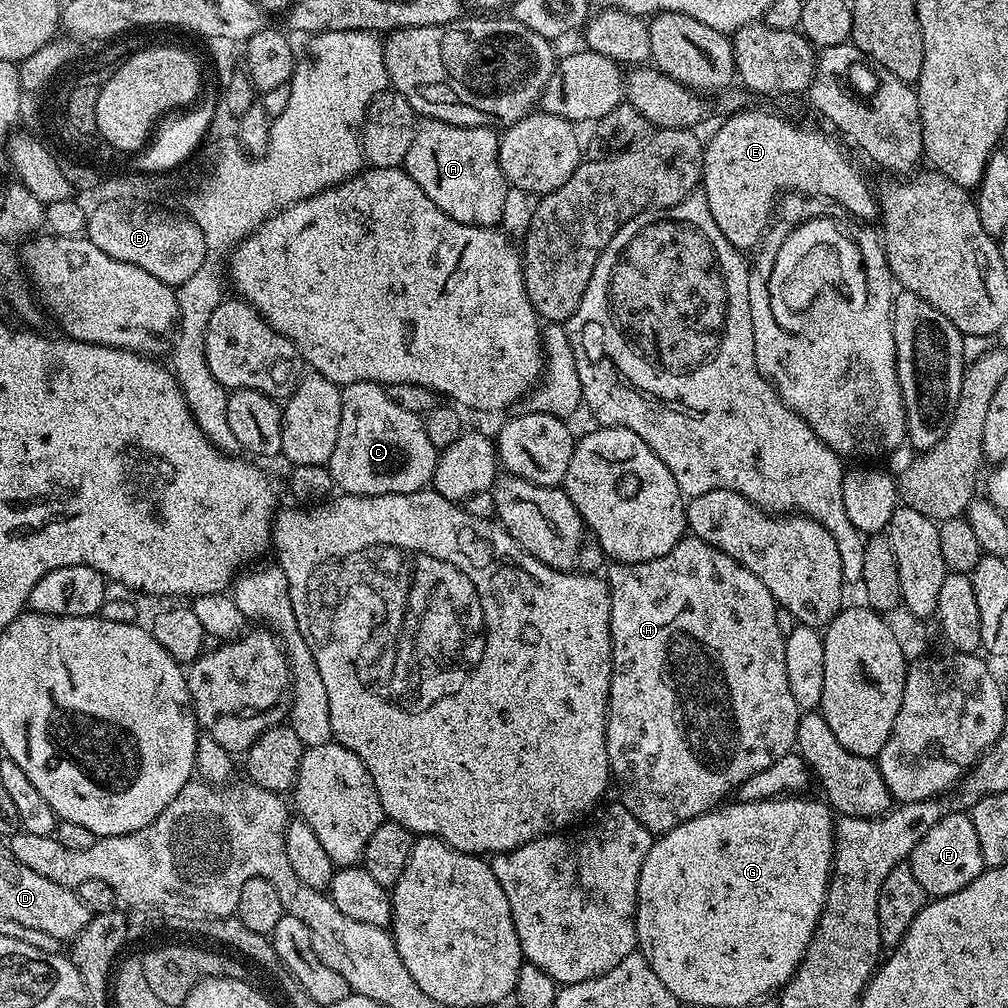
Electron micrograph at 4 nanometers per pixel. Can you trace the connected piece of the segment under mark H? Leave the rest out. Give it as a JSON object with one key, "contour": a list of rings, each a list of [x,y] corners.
{"contour":[[[685,534],[676,543],[674,550],[670,550],[670,554],[662,554],[662,558],[654,558],[650,562],[642,562],[641,564],[621,564],[616,562],[611,567],[607,569],[607,572],[609,572],[606,572],[608,593],[612,599],[610,602],[612,681],[610,682],[610,690],[608,691],[608,767],[611,775],[614,777],[615,787],[616,784],[620,787],[620,796],[618,796],[619,803],[624,804],[626,810],[630,810],[630,814],[634,814],[634,818],[638,818],[638,822],[642,822],[642,826],[646,826],[648,832],[663,834],[674,830],[674,826],[678,826],[690,818],[698,818],[702,814],[712,811],[713,808],[723,805],[735,793],[736,787],[742,782],[746,782],[746,778],[758,774],[758,770],[766,770],[766,766],[774,766],[774,762],[778,762],[778,758],[782,758],[787,752],[793,751],[796,747],[796,731],[798,730],[798,722],[800,721],[802,711],[795,704],[794,697],[790,694],[790,689],[787,685],[786,650],[784,649],[785,633],[783,631],[780,632],[780,620],[776,617],[778,605],[775,598],[770,594],[770,590],[766,590],[766,586],[762,586],[759,578],[754,578],[754,574],[750,574],[750,570],[746,570],[746,566],[734,562],[734,558],[722,554],[722,550],[718,550],[714,546],[702,542],[696,536]]]}

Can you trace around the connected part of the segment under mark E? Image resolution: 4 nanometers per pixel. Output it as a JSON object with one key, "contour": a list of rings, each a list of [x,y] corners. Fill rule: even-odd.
{"contour":[[[748,111],[731,113],[725,119],[728,121],[704,144],[702,194],[726,242],[741,250],[749,250],[748,248],[752,247],[755,249],[755,244],[763,238],[764,231],[768,228],[768,219],[774,216],[774,209],[781,194],[803,194],[808,198],[823,198],[843,211],[845,208],[846,211],[853,212],[860,222],[872,222],[877,219],[877,193],[868,185],[868,180],[860,173],[859,166],[844,153],[845,145],[835,135],[827,136],[816,128],[803,128],[802,125],[795,124],[776,112]]]}

